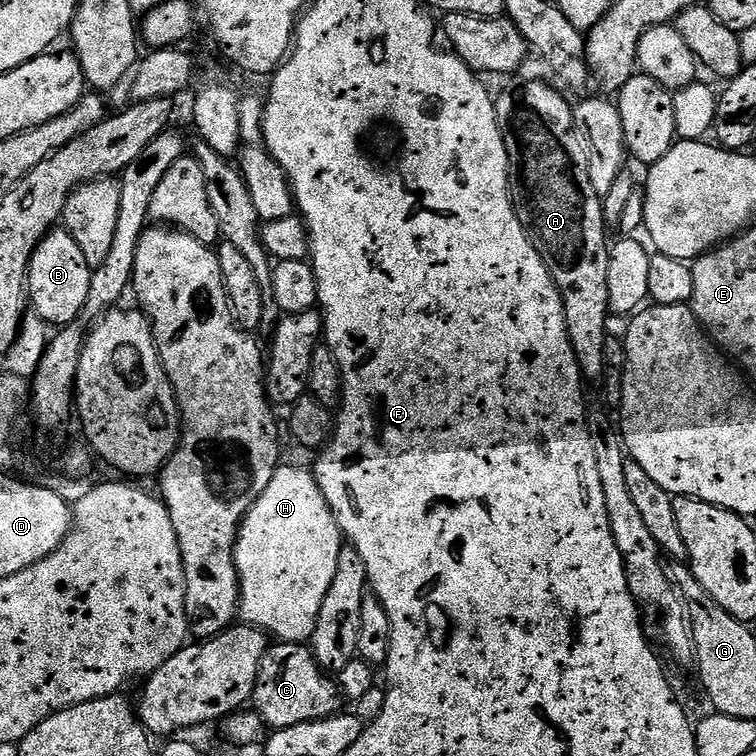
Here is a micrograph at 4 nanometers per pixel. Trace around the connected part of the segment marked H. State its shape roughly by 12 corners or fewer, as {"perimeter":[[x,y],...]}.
{"perimeter":[[276,469],[240,523],[238,616],[312,639],[342,537],[315,475]]}

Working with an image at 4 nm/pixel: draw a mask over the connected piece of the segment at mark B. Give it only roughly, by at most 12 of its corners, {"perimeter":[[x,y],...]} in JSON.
{"perimeter":[[67,230],[28,263],[30,308],[49,326],[80,317],[92,268]]}

